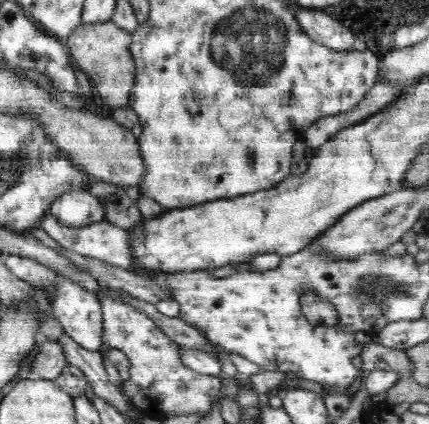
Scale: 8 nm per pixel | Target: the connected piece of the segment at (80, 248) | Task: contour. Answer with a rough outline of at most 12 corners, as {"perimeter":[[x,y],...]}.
{"perimeter":[[104,220],[40,226],[68,251],[135,272],[128,231]]}

